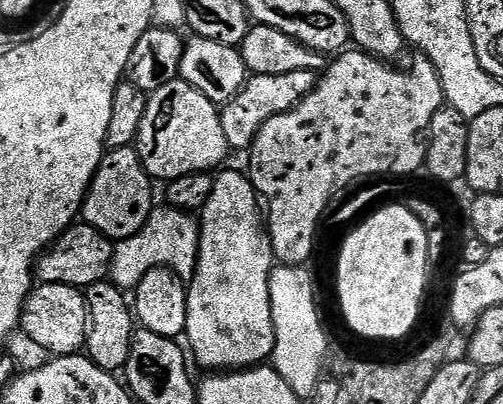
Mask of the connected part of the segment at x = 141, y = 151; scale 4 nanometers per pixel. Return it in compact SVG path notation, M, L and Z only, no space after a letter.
M180 79L149 94L147 115L143 115L135 148L146 173L161 183L174 181L183 175L216 170L222 164L220 161L231 153L227 135L223 135L220 108L207 99L203 91Z

